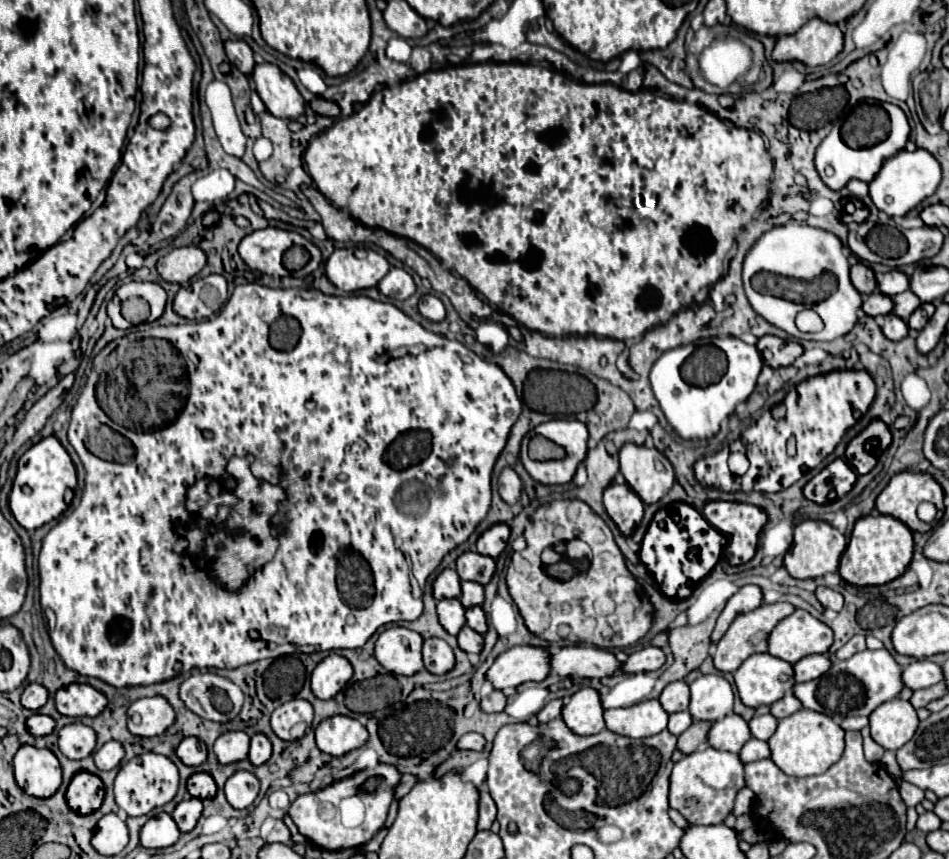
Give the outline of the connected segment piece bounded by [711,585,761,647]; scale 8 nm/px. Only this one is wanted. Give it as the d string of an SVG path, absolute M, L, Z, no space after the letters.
M743 585L725 605L725 609L721 611L715 629L711 633L711 647L725 635L727 627L731 625L731 621L741 615L741 613L749 613L753 609L757 609L761 605L761 589L757 585Z

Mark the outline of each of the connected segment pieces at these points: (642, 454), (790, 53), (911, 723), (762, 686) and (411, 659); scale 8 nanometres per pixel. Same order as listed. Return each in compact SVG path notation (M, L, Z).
M627 443L619 451L621 473L643 503L657 503L675 483L673 465L655 447Z
M817 17L809 19L797 33L777 39L773 61L799 61L807 67L825 65L843 49L843 33L837 25L825 23Z
M901 699L887 701L869 715L873 741L889 751L897 751L899 747L903 747L913 737L917 725L919 719L915 709L909 701Z
M769 653L751 655L735 671L735 687L741 701L753 709L775 703L791 689L791 683L779 681L781 675L793 675L793 667L787 661Z
M389 627L375 641L375 659L395 675L415 675L423 669L423 639L407 627Z

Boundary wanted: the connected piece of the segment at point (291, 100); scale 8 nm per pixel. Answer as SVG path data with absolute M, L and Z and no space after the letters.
M259 63L255 65L251 79L271 115L281 119L297 119L301 113L305 113L305 99L279 67L271 63Z

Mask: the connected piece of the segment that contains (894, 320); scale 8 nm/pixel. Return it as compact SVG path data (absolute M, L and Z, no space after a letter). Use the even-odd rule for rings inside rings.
M893 313L885 315L885 323L883 323L881 329L883 329L885 337L891 339L891 341L899 341L899 339L903 339L903 337L907 335L907 331L909 331L907 323L901 321L901 317L897 317L897 315L893 315Z

